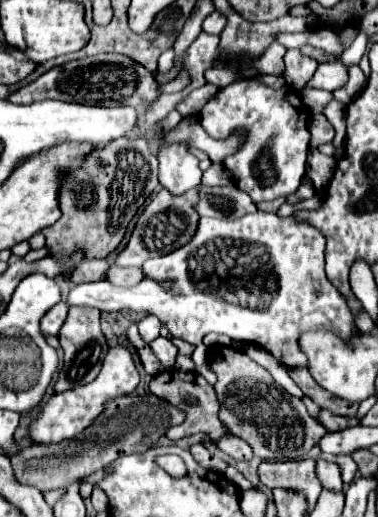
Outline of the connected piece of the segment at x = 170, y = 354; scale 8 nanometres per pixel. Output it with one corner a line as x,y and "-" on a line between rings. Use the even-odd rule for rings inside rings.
159,336
151,342
151,350
153,354
159,358
159,362
165,366
165,368
173,368
175,366
175,358
177,358
177,348
171,344
169,338
165,336

